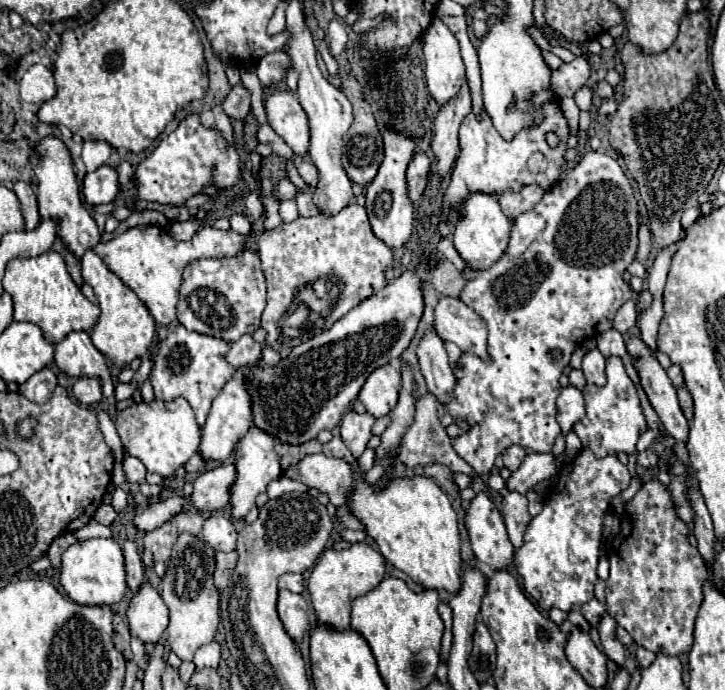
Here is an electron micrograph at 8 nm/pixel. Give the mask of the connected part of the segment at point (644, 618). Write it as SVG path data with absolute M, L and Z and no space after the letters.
M658 480L642 484L632 502L626 504L620 538L614 538L610 550L610 578L606 580L608 614L646 650L666 656L688 652L708 572L698 548L688 542L688 526L678 518L666 486Z

